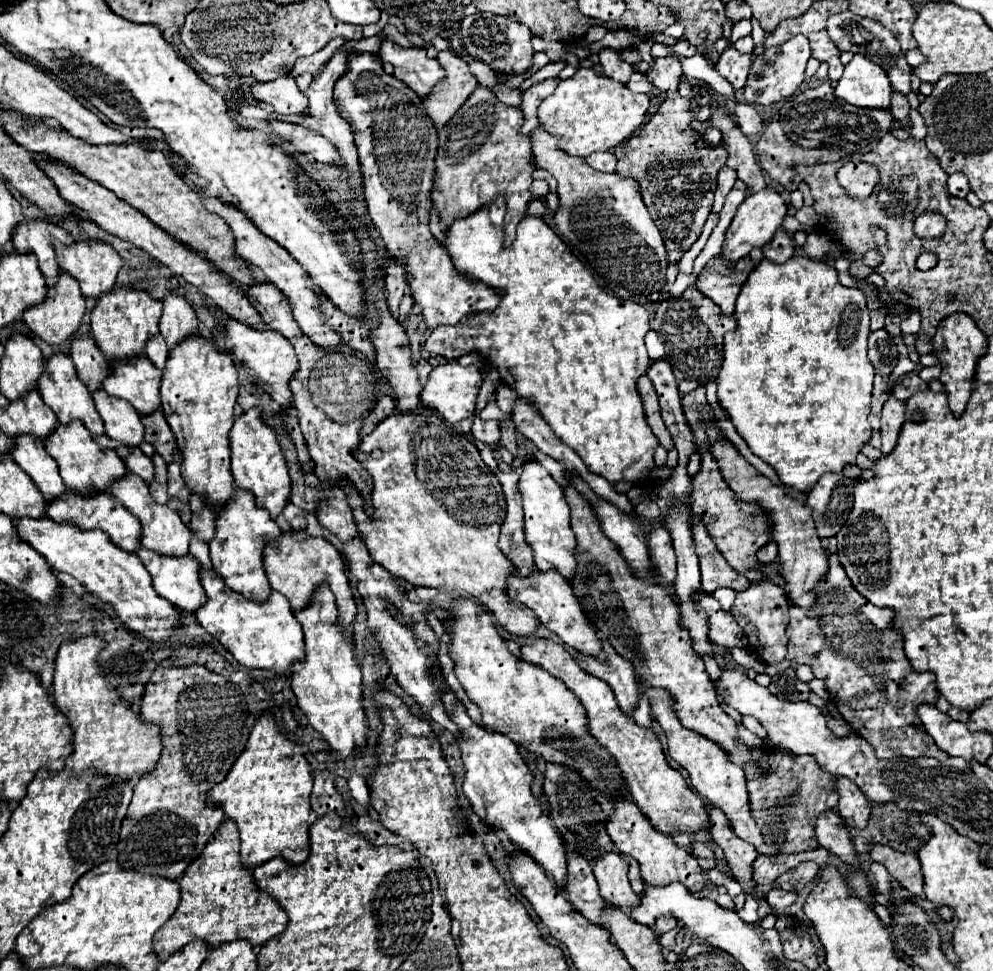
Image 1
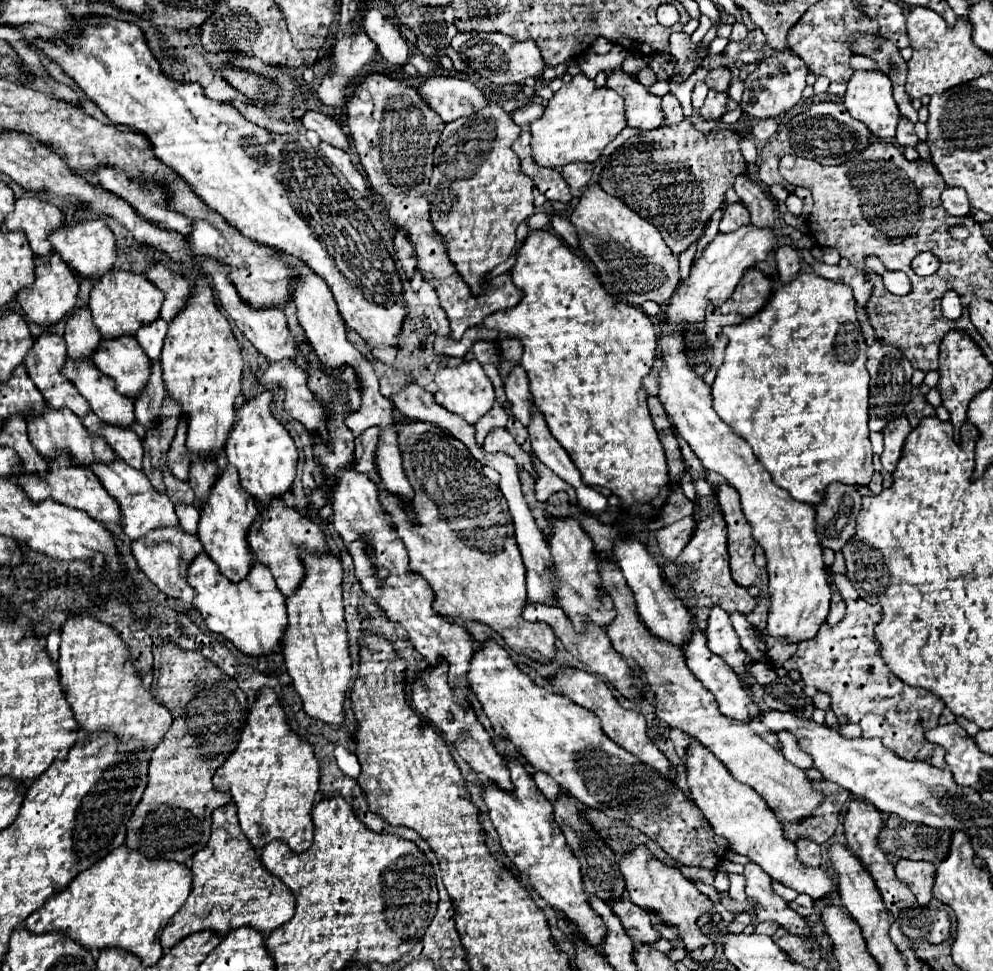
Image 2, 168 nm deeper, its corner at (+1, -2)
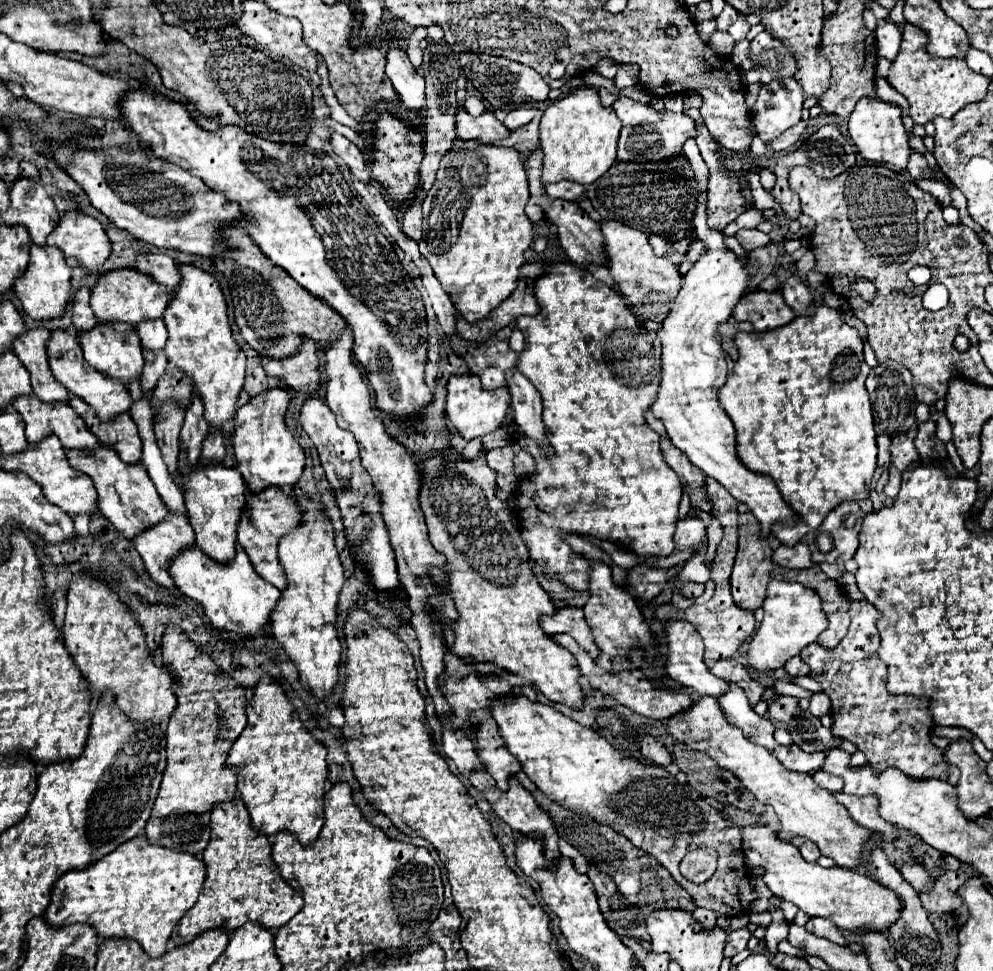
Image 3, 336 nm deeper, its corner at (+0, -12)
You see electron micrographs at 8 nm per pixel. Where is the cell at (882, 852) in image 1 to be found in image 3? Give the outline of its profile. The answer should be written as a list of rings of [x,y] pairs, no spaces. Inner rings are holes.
[[[963,870],[945,872],[943,876],[935,878],[931,890],[919,894],[925,912],[955,912],[961,906],[961,900],[955,896],[955,892],[965,880],[967,874]]]

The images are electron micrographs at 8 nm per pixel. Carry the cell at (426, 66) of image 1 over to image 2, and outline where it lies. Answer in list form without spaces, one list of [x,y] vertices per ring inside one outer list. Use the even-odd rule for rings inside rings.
[[[458,76],[426,78],[418,92],[444,122],[468,118],[488,104],[486,96],[470,80]]]

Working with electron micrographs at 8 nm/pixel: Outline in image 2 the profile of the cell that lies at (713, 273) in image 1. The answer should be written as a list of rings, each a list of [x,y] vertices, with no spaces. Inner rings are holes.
[[[754,268],[750,270],[750,274],[746,274],[746,278],[742,278],[742,282],[738,282],[738,290],[734,290],[734,298],[728,298],[718,310],[722,314],[736,310],[744,318],[750,318],[766,306],[772,290],[774,290],[772,282],[760,270]]]

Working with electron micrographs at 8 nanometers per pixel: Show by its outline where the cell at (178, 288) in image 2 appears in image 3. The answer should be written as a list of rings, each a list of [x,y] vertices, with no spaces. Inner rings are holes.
[[[143,254],[137,258],[135,268],[151,278],[155,278],[155,282],[163,284],[167,288],[167,294],[173,296],[175,288],[181,282],[181,272],[177,268],[177,264],[173,262],[173,258],[165,256],[165,254]]]

